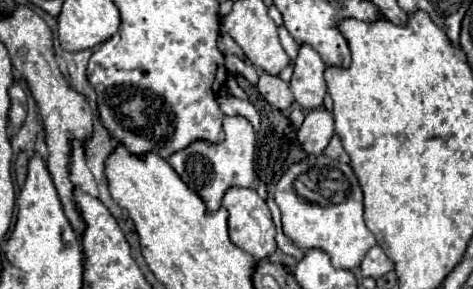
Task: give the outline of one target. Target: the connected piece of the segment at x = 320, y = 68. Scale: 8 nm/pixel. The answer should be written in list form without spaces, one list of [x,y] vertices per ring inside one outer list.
[[[300,45],[298,55],[294,59],[294,75],[290,81],[290,91],[294,93],[296,103],[304,109],[316,109],[322,105],[326,95],[324,81],[324,61],[310,45]]]

